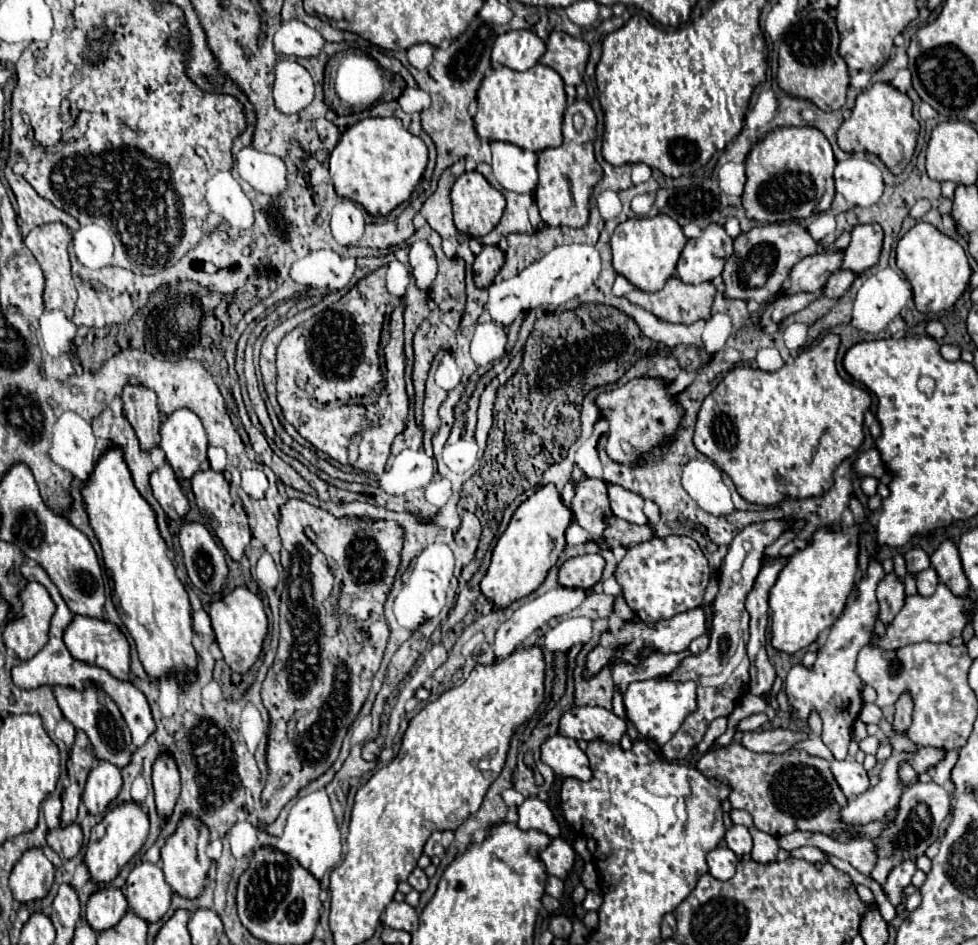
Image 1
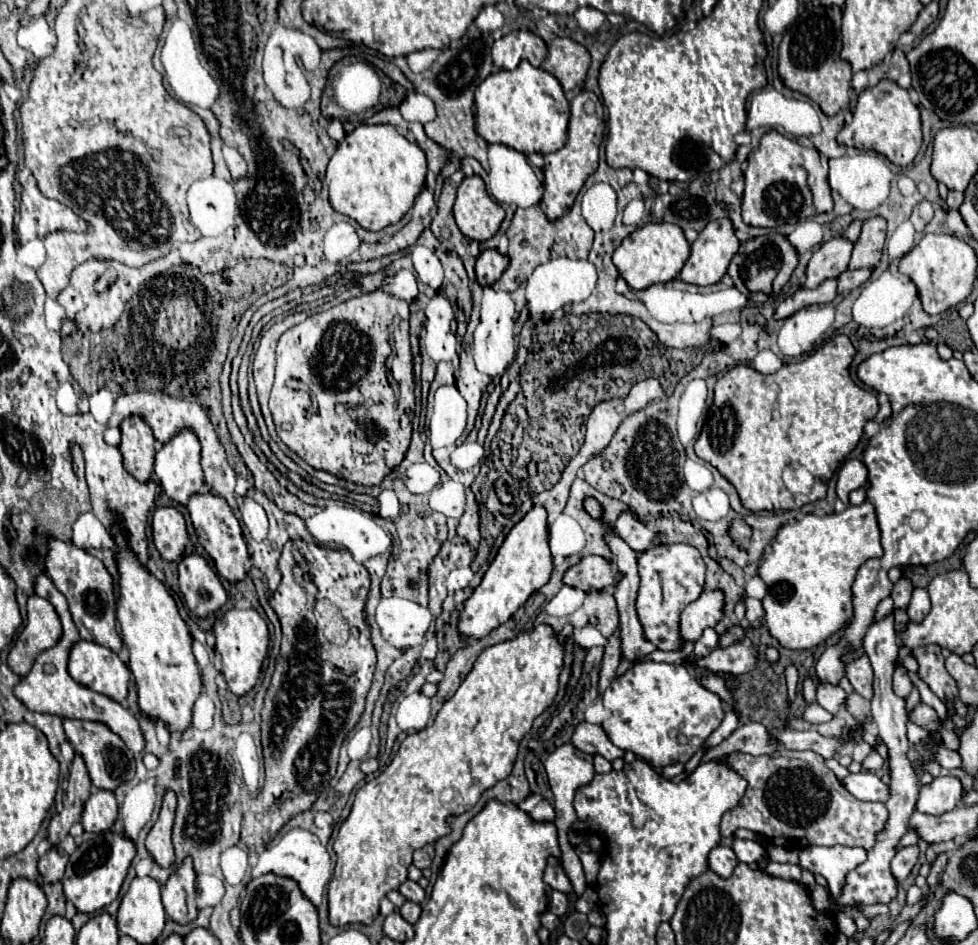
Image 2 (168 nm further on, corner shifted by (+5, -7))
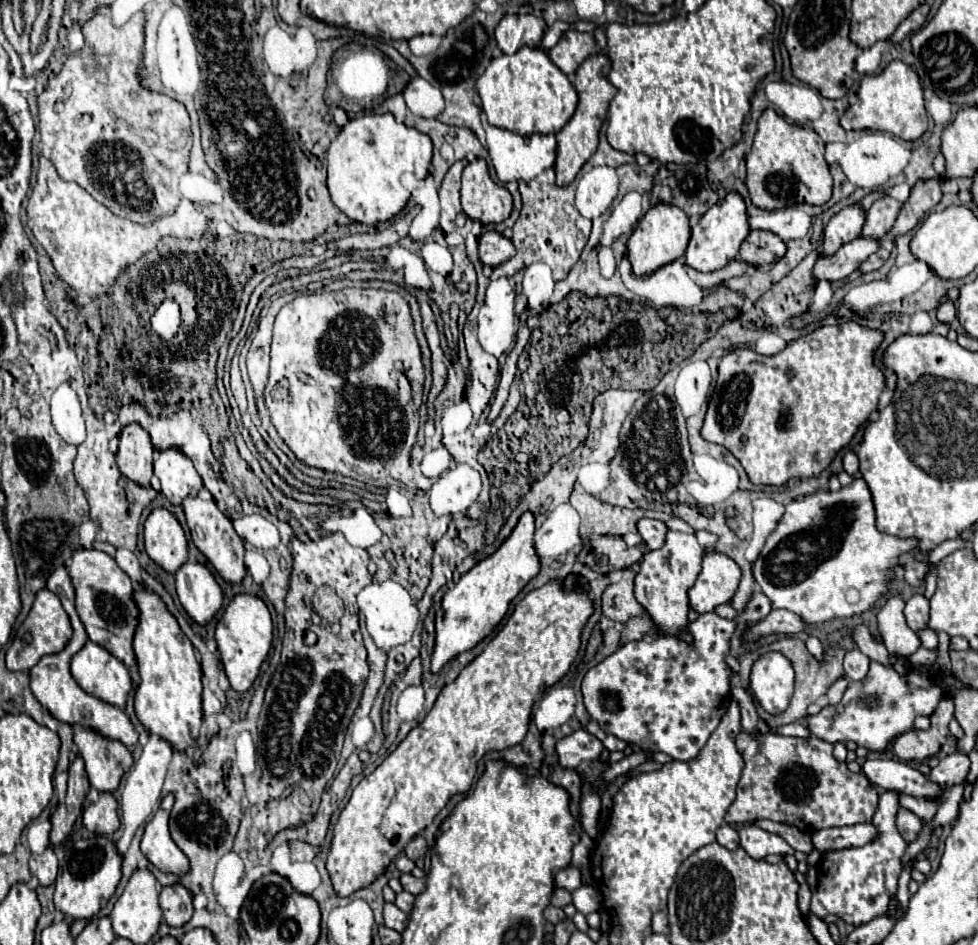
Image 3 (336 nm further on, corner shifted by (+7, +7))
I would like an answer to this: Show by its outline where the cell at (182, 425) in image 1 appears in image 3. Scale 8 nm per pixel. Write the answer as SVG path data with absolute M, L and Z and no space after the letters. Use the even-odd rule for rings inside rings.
M178 449L162 451L154 459L154 475L160 479L160 493L172 505L180 505L186 497L196 497L202 489L202 479L192 461Z

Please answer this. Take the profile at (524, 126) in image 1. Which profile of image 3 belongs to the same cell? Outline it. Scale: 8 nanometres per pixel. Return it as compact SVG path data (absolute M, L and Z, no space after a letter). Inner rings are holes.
M526 45L514 55L500 55L494 59L476 81L476 89L482 97L482 111L486 113L488 123L518 135L558 133L574 115L578 105L574 85L550 61L548 53Z

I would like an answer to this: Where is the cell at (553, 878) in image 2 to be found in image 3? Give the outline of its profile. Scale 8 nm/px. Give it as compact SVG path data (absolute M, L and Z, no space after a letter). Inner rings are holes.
M566 867L566 869L556 873L554 883L556 883L556 887L566 889L566 891L572 893L572 891L576 891L582 885L582 875L580 875L580 871L576 867Z

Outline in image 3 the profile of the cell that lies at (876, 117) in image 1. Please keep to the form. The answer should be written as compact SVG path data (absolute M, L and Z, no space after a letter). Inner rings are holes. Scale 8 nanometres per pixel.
M892 61L882 73L866 75L858 89L858 101L846 109L840 119L844 129L870 129L870 131L888 131L904 141L918 139L926 127L928 117L924 109L924 93L916 71L902 61Z

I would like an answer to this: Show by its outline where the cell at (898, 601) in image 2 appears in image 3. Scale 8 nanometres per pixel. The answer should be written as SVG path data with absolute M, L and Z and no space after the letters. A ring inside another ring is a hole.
M890 597L884 609L878 613L878 629L890 653L908 657L920 647L920 637L906 625L902 609L904 601L900 597Z

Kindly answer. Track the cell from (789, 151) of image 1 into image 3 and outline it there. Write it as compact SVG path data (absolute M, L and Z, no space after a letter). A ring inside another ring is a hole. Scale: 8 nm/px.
M770 107L758 119L758 131L746 155L746 167L750 199L760 209L780 209L796 203L824 205L832 197L832 177L824 159L824 141L814 129L788 123Z

